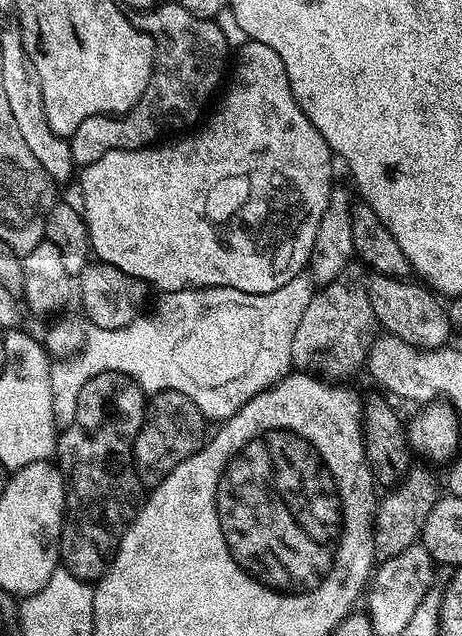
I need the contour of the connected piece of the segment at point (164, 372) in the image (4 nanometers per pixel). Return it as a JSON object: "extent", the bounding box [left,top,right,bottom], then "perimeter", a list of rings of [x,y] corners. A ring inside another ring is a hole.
{"extent":[54,275,311,419],"perimeter":[[[302,275],[270,293],[244,293],[226,285],[175,289],[160,294],[157,310],[150,317],[138,315],[118,329],[86,324],[75,360],[64,362],[65,381],[58,380],[54,384],[54,402],[72,402],[83,383],[101,372],[122,373],[146,394],[178,392],[186,396],[206,418],[228,419],[252,397],[271,388],[290,372],[291,339],[295,339],[295,327],[299,327],[299,319],[303,319],[303,311],[311,296],[309,285],[310,278]]]}

